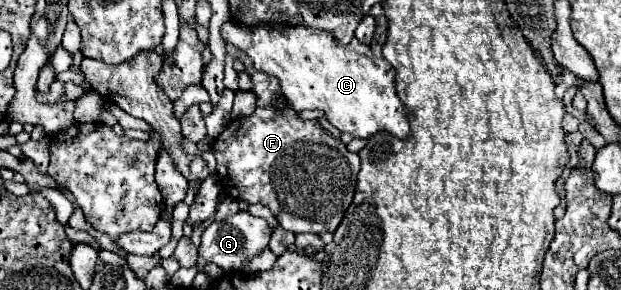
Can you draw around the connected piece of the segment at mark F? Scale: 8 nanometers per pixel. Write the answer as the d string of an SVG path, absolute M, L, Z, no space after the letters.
M244 51L238 53L238 59L246 65L248 75L252 77L254 93L258 95L258 107L250 117L230 121L212 145L212 151L218 161L218 181L222 183L222 189L232 199L242 199L246 203L260 203L268 207L274 215L278 211L276 219L286 231L292 233L334 231L340 225L346 209L350 207L356 191L356 175L360 171L358 155L350 153L340 139L324 131L318 121L302 121L288 103L276 109L272 103L278 103L284 97L278 79L262 71L256 71L250 57Z

